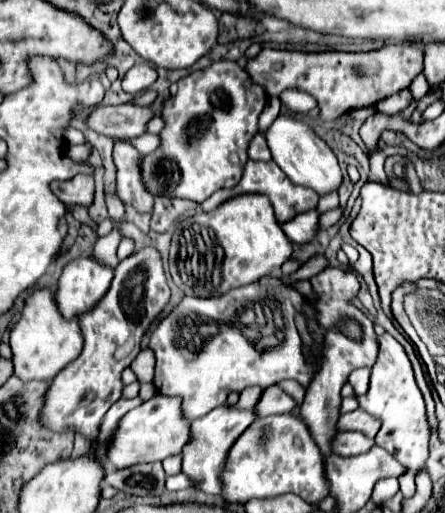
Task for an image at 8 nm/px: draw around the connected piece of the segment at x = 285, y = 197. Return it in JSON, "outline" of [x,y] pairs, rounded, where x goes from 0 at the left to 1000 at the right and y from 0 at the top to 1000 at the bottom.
{"outline":[[[560,312],[560,316],[551,320],[542,355],[537,355],[524,370],[488,370],[479,382],[470,382],[470,386],[452,398],[452,405],[456,405],[461,413],[483,409],[492,398],[501,398],[501,394],[510,394],[515,386],[528,386],[528,382],[537,382],[537,378],[600,378],[604,390],[609,390],[609,398],[613,398],[613,405],[618,405],[618,421],[622,421],[627,437],[654,429],[658,421],[667,421],[667,417],[676,417],[676,413],[685,413],[685,409],[699,409],[699,405],[712,402],[712,394],[717,394],[717,378],[712,378],[708,370],[694,370],[694,366],[681,366],[681,363],[654,359],[649,347],[640,347],[640,339],[631,335],[631,327],[627,327],[618,316],[569,316],[569,312]]]}

